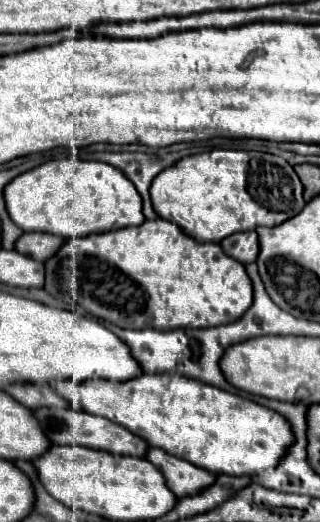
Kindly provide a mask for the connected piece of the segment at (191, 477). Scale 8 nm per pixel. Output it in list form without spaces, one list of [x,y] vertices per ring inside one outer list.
[[[151,447],[147,461],[161,469],[169,489],[177,497],[191,497],[191,493],[201,493],[207,485],[211,485],[211,481],[215,481],[215,475],[207,473],[207,469],[199,469],[189,461],[171,457],[169,453],[163,453],[163,449]]]

